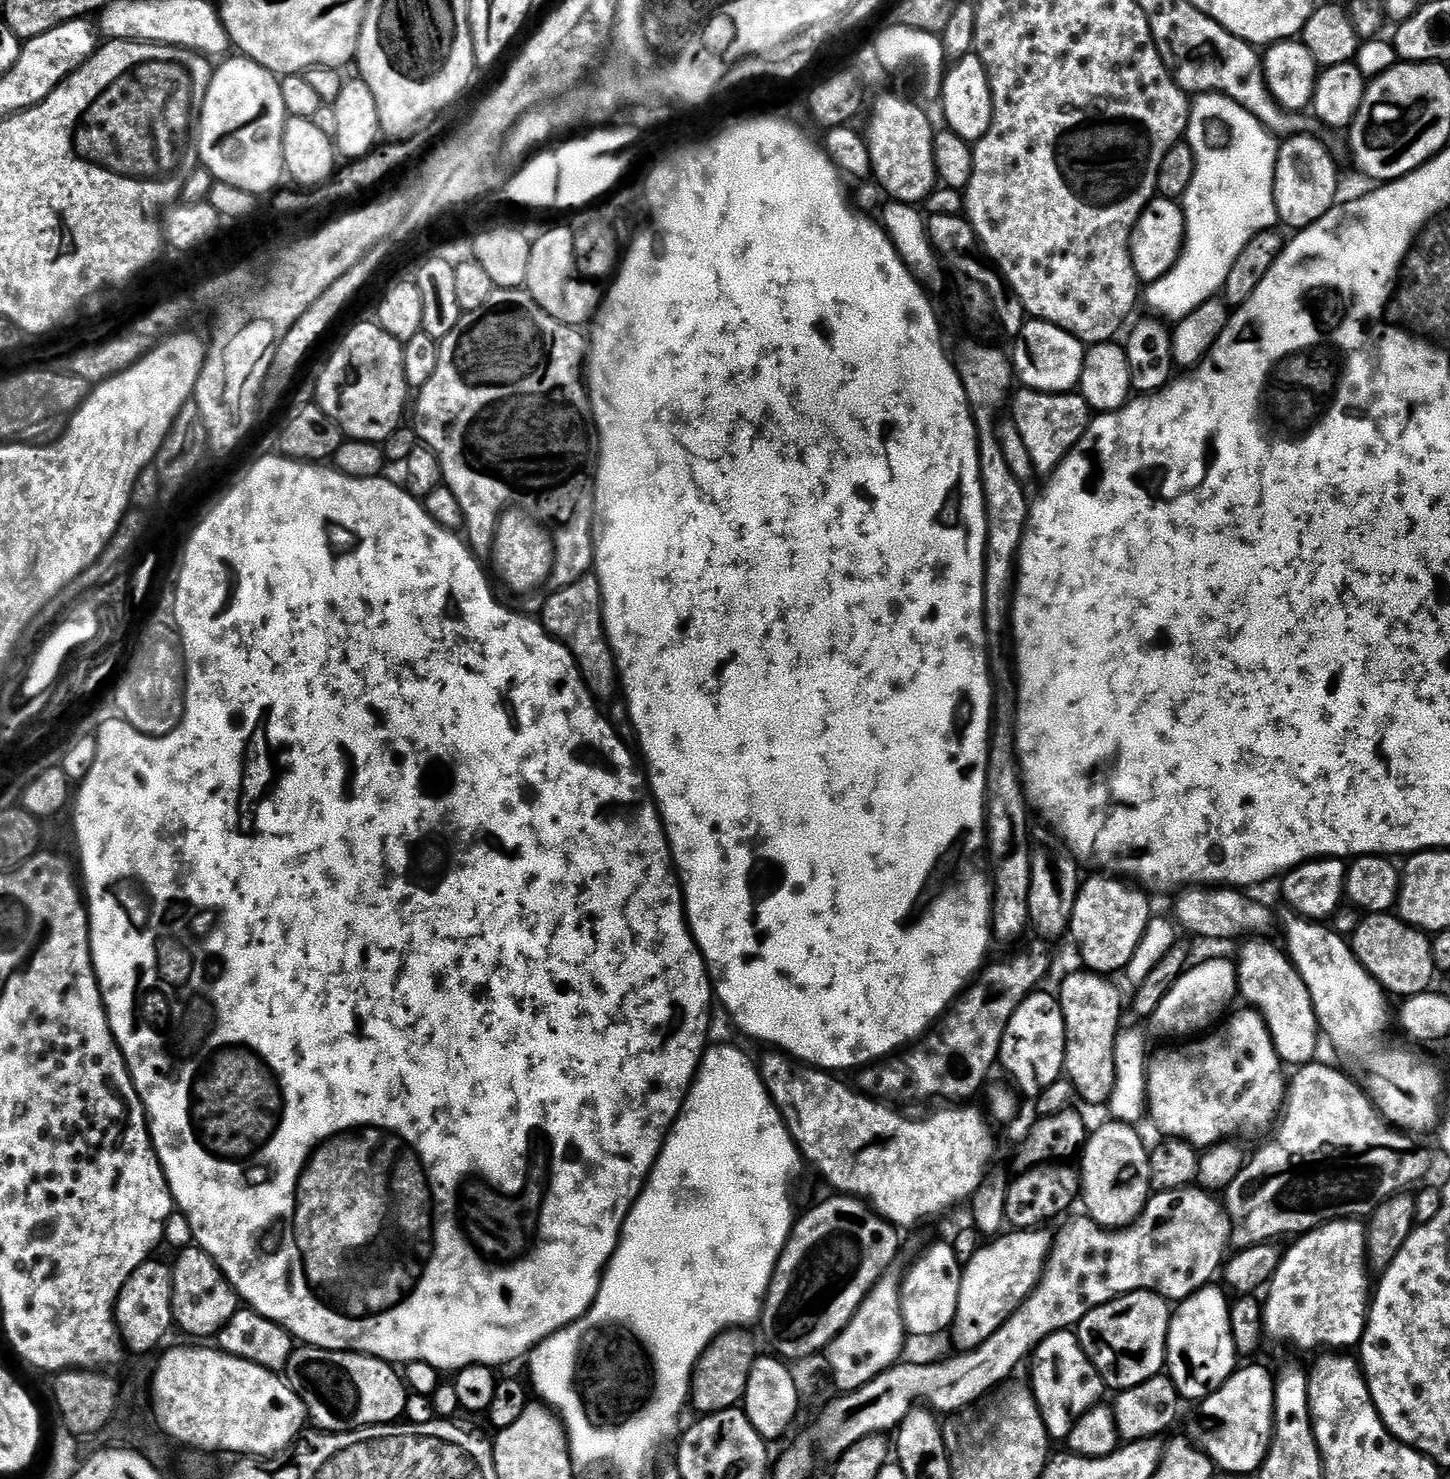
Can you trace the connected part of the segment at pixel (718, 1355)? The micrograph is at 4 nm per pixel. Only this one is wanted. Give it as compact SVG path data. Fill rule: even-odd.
M743 1327L729 1328L727 1332L721 1332L708 1343L706 1350L698 1358L696 1369L692 1372L692 1391L690 1393L691 1407L696 1407L697 1413L709 1416L715 1412L737 1407L743 1401L746 1382L750 1382L750 1370L754 1370L754 1362L758 1355L756 1340L748 1332L751 1331Z

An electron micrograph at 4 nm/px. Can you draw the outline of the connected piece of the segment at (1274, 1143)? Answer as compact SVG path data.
M1315 1062L1306 1064L1295 1069L1296 1077L1291 1077L1290 1083L1286 1088L1286 1103L1283 1105L1282 1113L1284 1112L1285 1120L1281 1122L1280 1129L1276 1132L1276 1137L1272 1141L1265 1143L1263 1146L1257 1147L1251 1153L1251 1160L1260 1160L1266 1150L1270 1152L1270 1164L1268 1170L1262 1172L1262 1176L1258 1176L1258 1180L1262 1180L1260 1190L1270 1192L1272 1200L1226 1200L1226 1211L1228 1220L1232 1223L1232 1235L1230 1244L1233 1249L1243 1250L1245 1248L1254 1247L1256 1244L1266 1244L1275 1241L1275 1236L1292 1236L1291 1238L1299 1237L1306 1232L1312 1232L1315 1228L1321 1228L1323 1224L1329 1224L1332 1220L1351 1220L1353 1218L1367 1218L1372 1215L1372 1212L1379 1204L1386 1202L1392 1196L1397 1195L1401 1190L1408 1190L1411 1184L1416 1184L1428 1171L1432 1168L1432 1156L1420 1144L1415 1144L1411 1140L1411 1135L1403 1136L1400 1132L1395 1132L1382 1117L1376 1113L1374 1105L1368 1101L1368 1096L1355 1084L1351 1075L1345 1074L1339 1067L1331 1068Z

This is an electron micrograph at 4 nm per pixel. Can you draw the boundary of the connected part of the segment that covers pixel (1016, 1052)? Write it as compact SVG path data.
M1043 990L1031 992L1014 1010L1014 1018L1002 1034L999 1067L1012 1075L1012 1080L1029 1098L1042 1094L1054 1082L1065 1075L1064 1055L1066 1054L1066 1022L1062 1018L1059 999Z

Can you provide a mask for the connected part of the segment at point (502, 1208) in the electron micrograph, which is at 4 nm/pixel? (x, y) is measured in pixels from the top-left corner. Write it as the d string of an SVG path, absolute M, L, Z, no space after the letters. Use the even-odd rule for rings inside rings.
M532 1128L532 1132L528 1132L528 1148L524 1148L524 1184L520 1184L516 1192L492 1184L484 1172L468 1172L468 1176L460 1176L460 1184L456 1184L456 1225L460 1240L468 1243L472 1256L476 1256L480 1264L524 1264L525 1258L532 1257L532 1251L540 1248L542 1209L548 1205L552 1180L556 1180L556 1140L548 1136L548 1128Z

